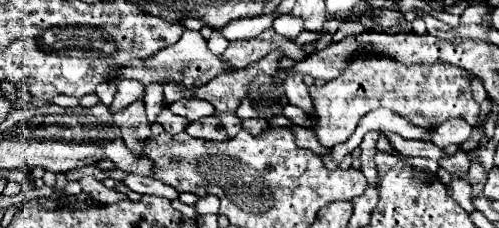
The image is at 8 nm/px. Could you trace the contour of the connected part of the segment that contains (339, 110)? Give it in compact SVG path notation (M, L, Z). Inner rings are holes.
M375 55L353 59L349 63L349 69L341 77L327 81L321 88L314 85L308 88L317 111L313 123L315 137L327 149L345 143L353 135L359 119L377 107L391 109L397 115L429 131L437 129L451 117L463 117L471 127L475 127L479 103L473 99L471 91L473 77L475 75L471 71L453 67L449 63L407 67L399 61Z

